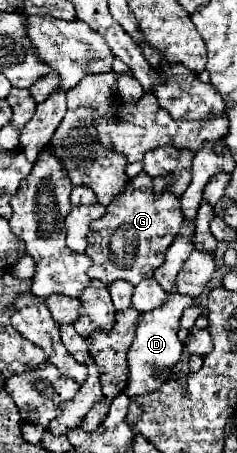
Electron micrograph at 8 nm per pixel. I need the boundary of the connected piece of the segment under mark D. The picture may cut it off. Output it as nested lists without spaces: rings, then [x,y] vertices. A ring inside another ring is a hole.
[[[172,293],[172,295],[168,295],[168,301],[162,307],[156,307],[154,311],[148,311],[148,313],[142,313],[138,329],[136,329],[134,343],[128,351],[130,377],[128,377],[128,385],[124,391],[128,397],[144,395],[150,389],[160,389],[160,385],[164,381],[156,381],[156,377],[152,377],[152,373],[156,373],[156,369],[164,369],[164,365],[174,367],[178,363],[178,359],[182,355],[182,343],[178,339],[180,317],[182,317],[182,311],[192,303],[194,303],[192,297],[182,297],[178,293]]]

